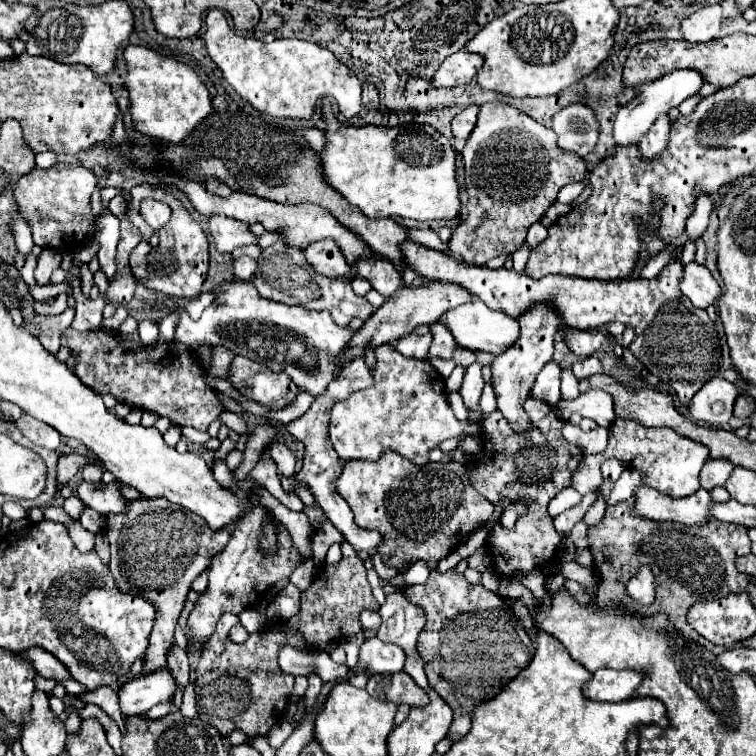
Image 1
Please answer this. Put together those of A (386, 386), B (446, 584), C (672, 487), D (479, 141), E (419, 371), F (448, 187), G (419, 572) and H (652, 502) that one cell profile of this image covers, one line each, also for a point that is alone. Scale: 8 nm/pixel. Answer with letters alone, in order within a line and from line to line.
A E
B
C
D
F
G
H

